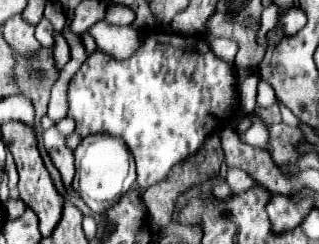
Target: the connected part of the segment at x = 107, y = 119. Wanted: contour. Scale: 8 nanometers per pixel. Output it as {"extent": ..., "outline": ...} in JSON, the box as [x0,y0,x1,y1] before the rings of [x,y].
{"extent":[67,33,239,189],"outline":[[[149,33],[149,35],[145,35],[143,45],[137,49],[137,53],[133,53],[133,57],[129,57],[129,59],[125,59],[125,61],[117,61],[115,57],[109,57],[107,53],[101,53],[101,51],[97,49],[95,53],[91,53],[91,55],[85,59],[85,63],[81,65],[81,69],[71,77],[71,81],[69,81],[69,85],[67,85],[67,99],[69,99],[67,115],[75,119],[75,133],[77,133],[79,137],[87,137],[87,135],[93,135],[93,133],[109,133],[109,135],[121,137],[121,139],[127,143],[127,147],[131,149],[133,157],[135,157],[135,163],[137,163],[137,187],[139,187],[139,189],[147,189],[147,187],[151,187],[151,185],[167,179],[167,175],[169,175],[169,171],[171,171],[171,167],[173,167],[175,163],[183,161],[185,157],[195,155],[195,153],[203,147],[205,139],[221,125],[221,121],[225,123],[225,121],[229,119],[227,103],[235,103],[233,107],[237,107],[237,103],[239,103],[235,65],[231,65],[231,63],[223,61],[221,57],[217,57],[217,55],[211,51],[211,47],[207,45],[207,41],[205,41],[203,37],[197,39],[199,47],[189,47],[189,45],[185,45],[187,39],[191,39],[191,37],[169,35],[169,33]]]}

